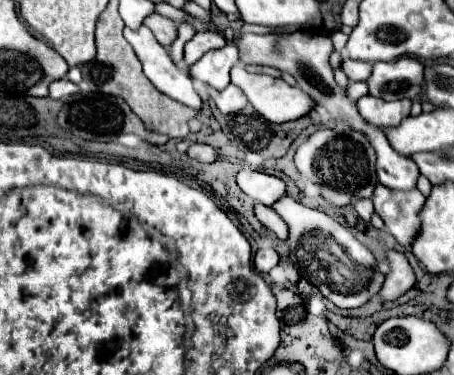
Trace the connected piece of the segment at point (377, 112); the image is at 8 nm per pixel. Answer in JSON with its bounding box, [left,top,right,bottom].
[357,95,411,127]

